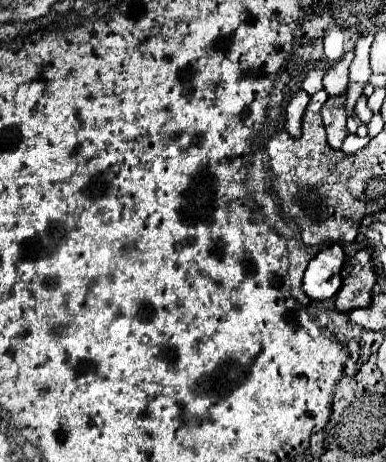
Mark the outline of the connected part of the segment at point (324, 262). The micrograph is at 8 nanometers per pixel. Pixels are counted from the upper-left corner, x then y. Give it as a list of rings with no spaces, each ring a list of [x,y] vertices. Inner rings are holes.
[[[332,244],[314,256],[304,274],[304,292],[312,300],[332,298],[342,284],[342,268],[346,264],[346,254],[340,244]]]

